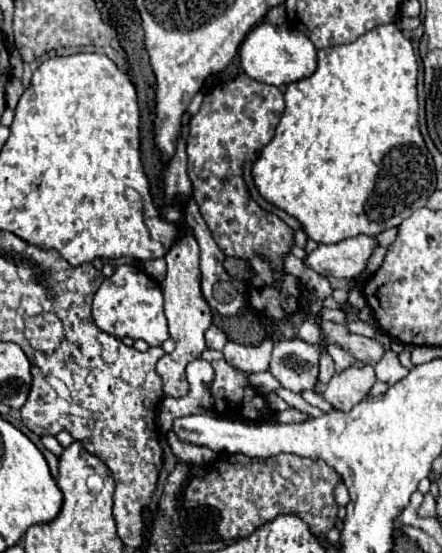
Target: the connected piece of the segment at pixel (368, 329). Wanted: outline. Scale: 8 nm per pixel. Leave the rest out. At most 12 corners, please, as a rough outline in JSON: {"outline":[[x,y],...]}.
{"outline":[[365,321],[349,323],[347,331],[373,337],[375,329]]}

